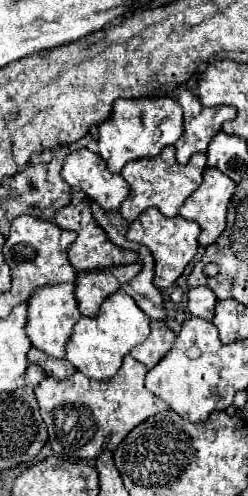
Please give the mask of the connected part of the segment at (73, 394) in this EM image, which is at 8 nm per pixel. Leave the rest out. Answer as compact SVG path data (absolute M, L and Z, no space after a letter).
M127 354L115 378L103 382L89 380L81 372L75 372L65 380L55 380L53 376L43 378L43 382L35 388L35 396L49 430L49 444L53 452L65 460L97 458L103 444L113 452L137 424L157 412L169 410L167 402L145 388L145 374L147 368Z

